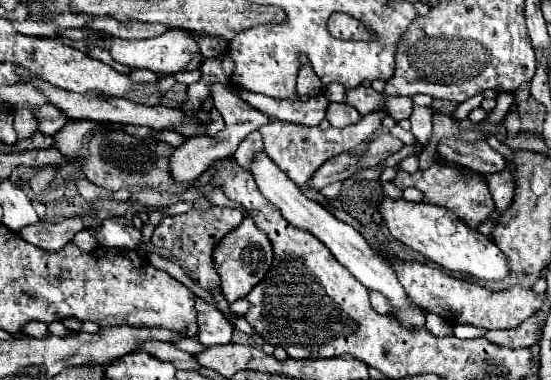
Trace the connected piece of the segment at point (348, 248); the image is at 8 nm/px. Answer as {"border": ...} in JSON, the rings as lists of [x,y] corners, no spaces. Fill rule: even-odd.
{"border":[[[263,151],[257,153],[257,161],[253,161],[253,165],[251,165],[251,175],[255,177],[255,183],[257,183],[259,191],[283,213],[283,217],[291,225],[313,233],[317,239],[321,239],[327,245],[327,249],[333,253],[333,257],[343,267],[347,267],[351,271],[351,275],[359,283],[363,283],[367,289],[375,289],[375,291],[383,293],[391,301],[391,305],[395,307],[395,319],[397,321],[401,321],[409,329],[419,329],[419,327],[425,325],[425,311],[419,309],[419,307],[413,307],[409,303],[409,297],[407,297],[405,289],[401,287],[401,283],[397,281],[397,275],[391,269],[391,265],[373,251],[373,247],[363,239],[363,235],[355,227],[339,221],[329,209],[325,209],[317,201],[305,197],[303,191],[287,177],[287,173],[283,173],[269,157],[265,157]]]}

